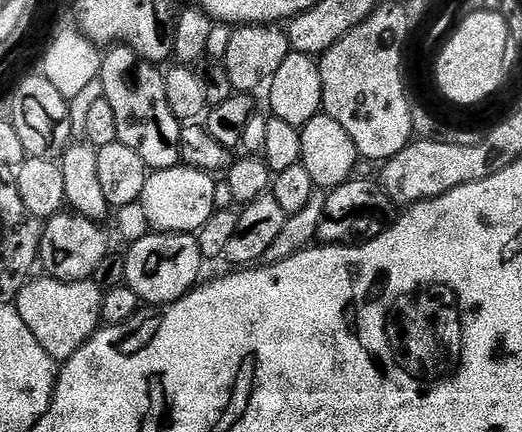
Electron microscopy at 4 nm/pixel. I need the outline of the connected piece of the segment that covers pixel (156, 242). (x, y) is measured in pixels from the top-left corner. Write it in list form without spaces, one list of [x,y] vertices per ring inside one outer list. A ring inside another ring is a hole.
[[[175,230],[157,233],[161,234],[148,232],[131,243],[129,251],[123,254],[123,278],[142,303],[150,302],[157,306],[153,308],[164,308],[171,302],[179,301],[198,285],[202,277],[200,274],[203,259],[201,245],[192,233]]]

